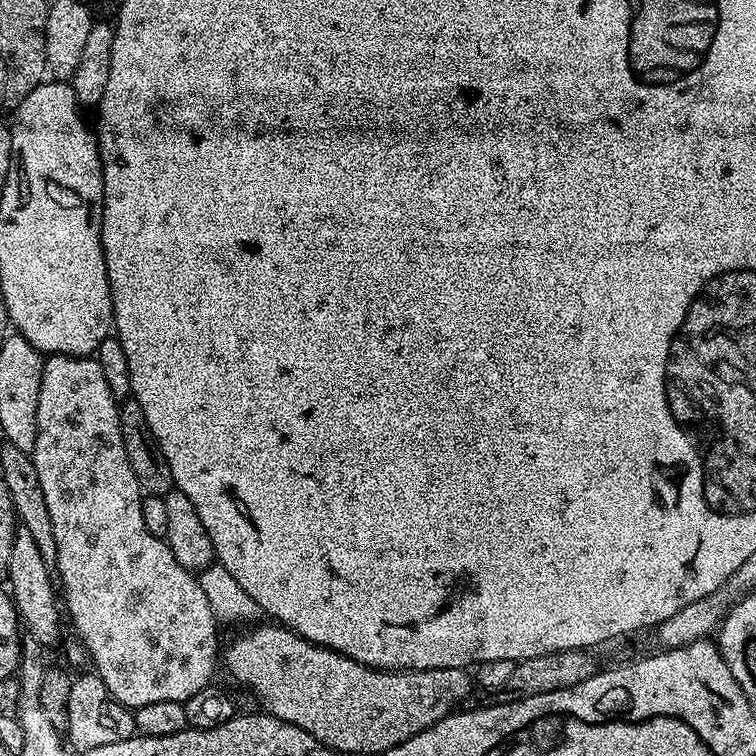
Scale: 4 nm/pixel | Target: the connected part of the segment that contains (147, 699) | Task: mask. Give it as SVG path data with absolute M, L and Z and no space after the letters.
M48 356L45 359L42 390L38 390L38 434L30 455L34 462L34 470L38 470L38 486L42 486L42 495L46 497L46 506L50 509L50 518L54 526L56 547L54 572L62 589L62 604L66 609L67 619L68 616L72 619L72 624L80 635L79 643L90 664L92 660L91 667L96 675L102 678L102 682L106 682L106 690L110 690L110 694L125 708L133 710L158 702L183 704L185 700L194 698L198 690L213 683L212 675L215 674L216 668L218 672L218 648L216 652L218 621L212 613L210 602L206 602L206 594L202 594L199 579L182 566L178 566L178 558L174 558L167 539L150 534L150 530L146 530L146 522L142 522L144 496L138 486L138 478L134 478L134 470L130 470L130 458L126 458L118 401L113 398L110 386L106 386L102 366L92 356Z

